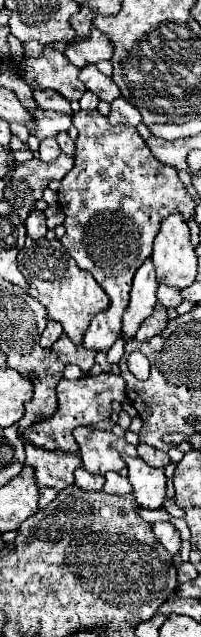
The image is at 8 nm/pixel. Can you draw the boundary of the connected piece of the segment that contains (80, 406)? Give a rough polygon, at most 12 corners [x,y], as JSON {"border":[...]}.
{"border":[[124,377],[60,379],[58,409],[22,435],[46,451],[78,455],[72,429],[112,415]]}

